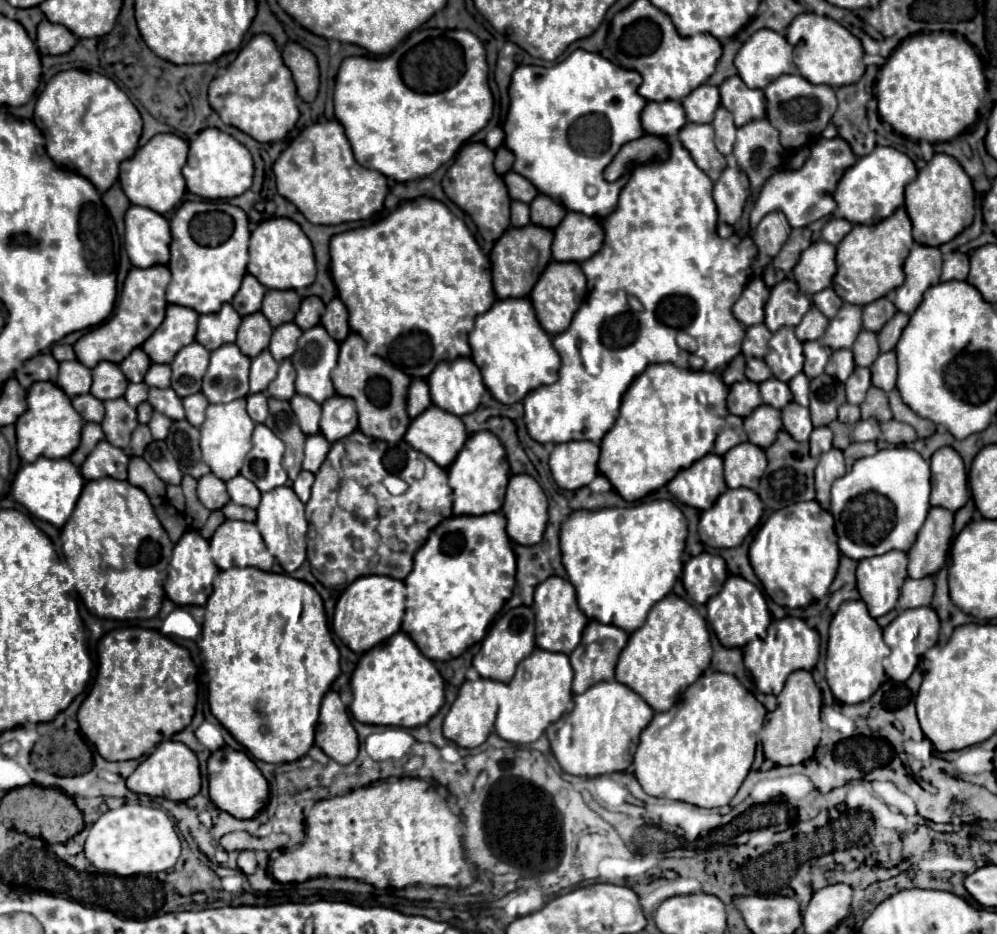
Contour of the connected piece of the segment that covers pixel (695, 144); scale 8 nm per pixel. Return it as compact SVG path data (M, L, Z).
M688 123L684 125L684 129L680 129L678 133L680 143L684 145L684 149L690 151L694 163L712 179L716 181L722 173L722 169L728 165L726 157L716 149L714 145L714 133L712 133L712 125L696 125L696 123Z

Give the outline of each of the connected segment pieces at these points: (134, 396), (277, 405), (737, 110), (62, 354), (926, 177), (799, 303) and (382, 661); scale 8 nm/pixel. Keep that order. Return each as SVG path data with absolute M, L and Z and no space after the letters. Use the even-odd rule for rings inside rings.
M130 383L126 393L124 393L124 399L132 407L138 407L140 403L144 403L148 399L148 385L144 385L144 383Z
M268 397L268 405L270 405L270 415L268 415L266 425L284 441L286 453L292 453L296 457L294 467L288 469L290 479L296 479L296 475L302 469L302 455L304 455L306 435L302 433L298 421L296 421L296 415L292 413L292 407L290 407L288 401Z
M738 75L726 79L720 85L720 97L722 97L722 105L734 115L734 121L738 127L748 121L766 117L762 91L748 89Z
M58 343L58 345L52 347L52 355L56 357L56 361L70 361L70 359L76 359L72 345L62 345L62 343Z
M936 153L906 189L906 211L912 221L912 237L920 245L938 247L962 233L974 219L974 187L960 163L944 153Z
M788 277L772 287L770 299L764 307L764 323L774 333L780 327L796 327L804 313L810 309L810 299L800 291L798 283Z
M398 631L360 657L352 675L352 695L350 713L356 721L410 729L428 723L444 705L444 679L434 663L420 653L416 643Z

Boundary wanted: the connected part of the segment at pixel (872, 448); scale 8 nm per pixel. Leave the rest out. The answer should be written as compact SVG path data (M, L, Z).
M868 441L868 443L852 443L846 451L844 451L844 457L846 457L846 465L852 465L854 461L858 461L860 457L868 457L868 455L876 455L878 453L878 447L874 441Z

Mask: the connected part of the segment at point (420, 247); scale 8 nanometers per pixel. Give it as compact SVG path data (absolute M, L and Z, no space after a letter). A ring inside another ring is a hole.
M432 197L404 201L380 221L338 233L331 238L330 257L332 279L348 307L350 327L364 337L368 353L384 357L412 379L426 379L440 361L470 357L468 333L472 321L496 301L492 281L488 281L492 265L466 223L442 201Z

